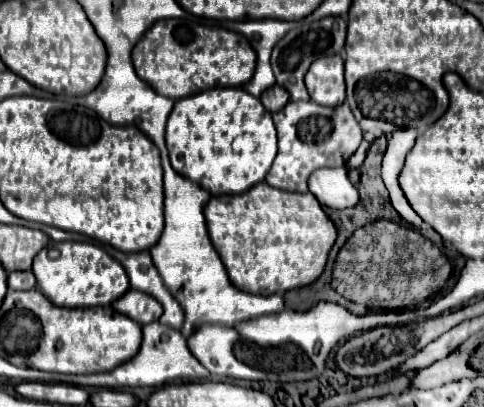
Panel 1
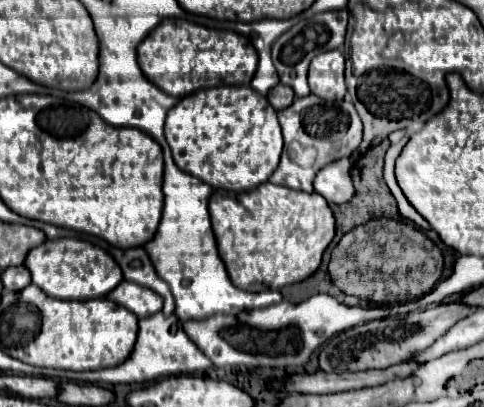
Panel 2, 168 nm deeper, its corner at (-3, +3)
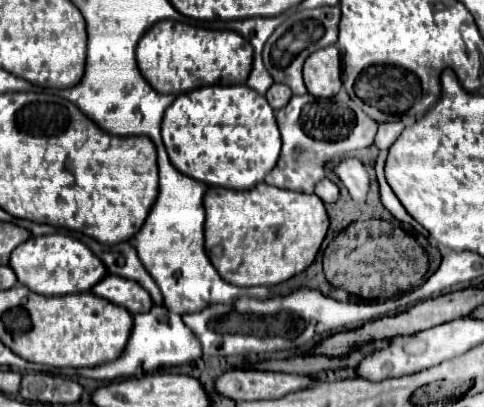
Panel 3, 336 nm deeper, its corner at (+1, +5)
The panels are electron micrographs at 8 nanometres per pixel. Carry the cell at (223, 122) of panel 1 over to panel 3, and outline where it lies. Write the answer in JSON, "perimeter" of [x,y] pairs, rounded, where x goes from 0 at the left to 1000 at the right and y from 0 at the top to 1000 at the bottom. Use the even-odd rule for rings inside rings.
{"perimeter":[[[438,209],[368,233],[343,268],[335,342],[355,405],[372,425],[492,469],[541,450],[579,381],[579,322],[566,273],[512,209]]]}

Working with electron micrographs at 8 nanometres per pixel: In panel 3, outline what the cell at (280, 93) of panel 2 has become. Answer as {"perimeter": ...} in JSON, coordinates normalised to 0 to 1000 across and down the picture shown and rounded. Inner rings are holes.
{"perimeter":[[[566,204],[566,209],[550,224],[550,243],[554,243],[554,253],[558,253],[558,263],[562,263],[566,273],[591,263],[595,248],[599,248],[599,238],[603,238],[599,214],[595,214],[595,209],[583,209],[583,204]]]}

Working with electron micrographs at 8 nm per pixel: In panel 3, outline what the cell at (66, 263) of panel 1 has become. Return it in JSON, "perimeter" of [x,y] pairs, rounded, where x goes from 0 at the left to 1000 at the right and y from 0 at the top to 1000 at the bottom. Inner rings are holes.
{"perimeter":[[[124,572],[62,582],[54,597],[37,602],[21,627],[21,656],[29,661],[45,700],[62,705],[62,715],[83,725],[186,715],[202,695],[202,686],[219,676],[219,656],[211,651],[211,641],[174,597]]]}

